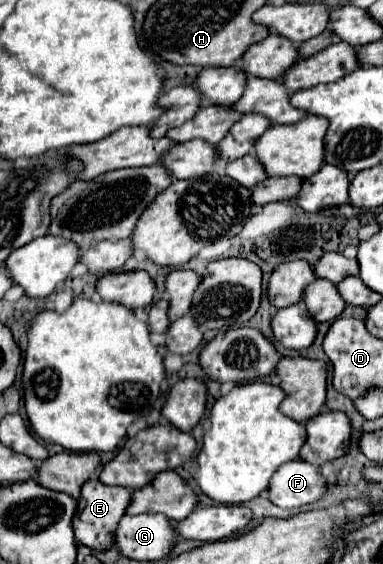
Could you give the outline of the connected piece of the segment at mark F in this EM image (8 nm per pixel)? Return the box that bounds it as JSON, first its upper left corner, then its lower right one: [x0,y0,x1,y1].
[268,460,324,508]

